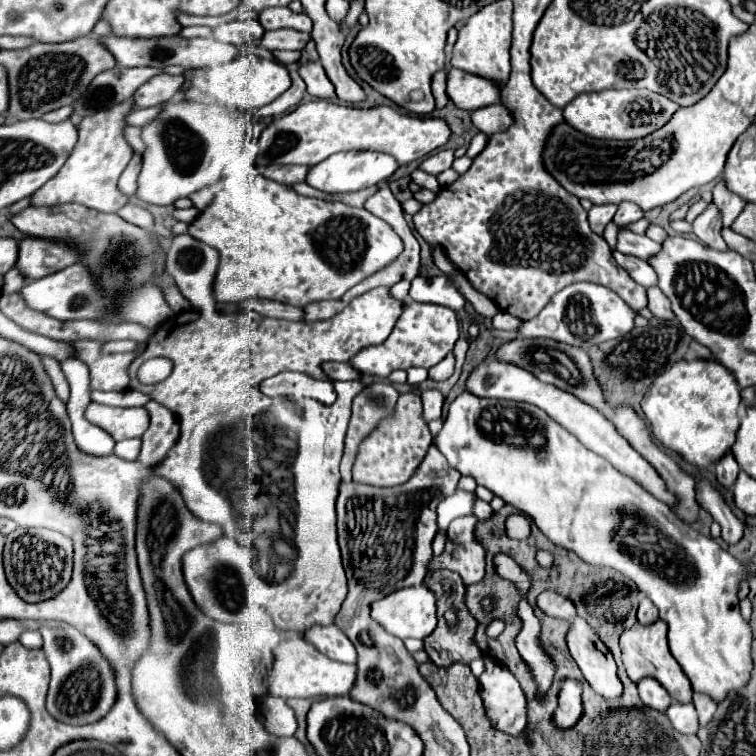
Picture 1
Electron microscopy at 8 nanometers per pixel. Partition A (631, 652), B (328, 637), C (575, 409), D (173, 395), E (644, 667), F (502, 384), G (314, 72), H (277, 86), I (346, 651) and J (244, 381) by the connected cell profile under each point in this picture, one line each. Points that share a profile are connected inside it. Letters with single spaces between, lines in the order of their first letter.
A E
B I
C F
D J
G
H

